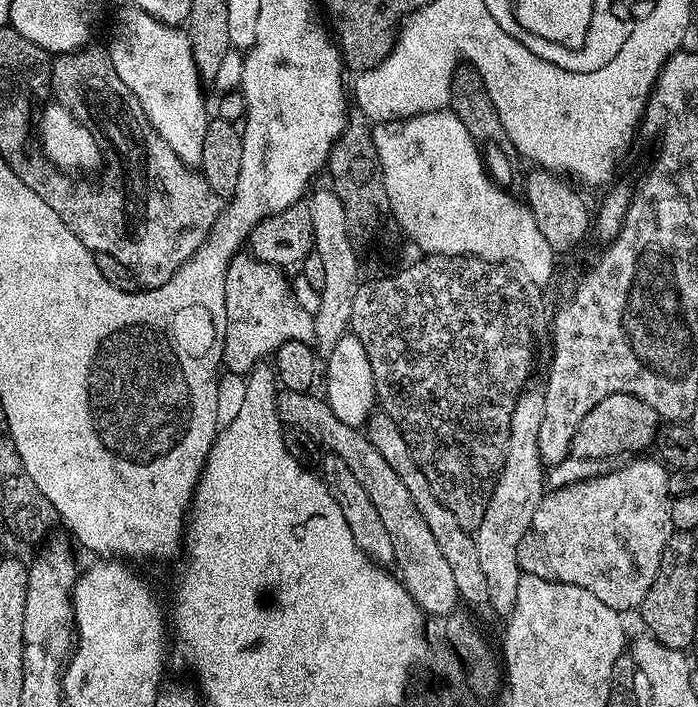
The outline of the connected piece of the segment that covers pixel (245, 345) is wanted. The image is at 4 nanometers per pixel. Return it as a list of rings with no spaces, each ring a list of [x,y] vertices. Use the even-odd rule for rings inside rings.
[[[255,258],[239,259],[237,264],[231,265],[226,276],[226,342],[223,344],[223,367],[232,373],[247,375],[259,365],[264,356],[273,355],[277,349],[287,341],[302,341],[313,343],[314,314],[303,309],[293,294],[291,281],[285,277],[283,269],[275,264],[266,263]]]

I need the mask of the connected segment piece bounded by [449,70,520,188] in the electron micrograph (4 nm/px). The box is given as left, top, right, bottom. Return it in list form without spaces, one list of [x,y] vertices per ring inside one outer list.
[[[475,70],[468,72],[457,71],[452,79],[452,90],[449,105],[451,111],[466,126],[467,132],[474,137],[480,146],[480,153],[484,159],[484,166],[488,175],[499,187],[510,188],[518,178],[518,162],[520,155],[506,131],[496,103],[489,96],[484,85],[484,79]]]

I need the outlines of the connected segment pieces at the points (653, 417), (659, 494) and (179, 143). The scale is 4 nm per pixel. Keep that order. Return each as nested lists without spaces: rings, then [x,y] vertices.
[[[610,394],[578,422],[578,430],[574,430],[571,455],[591,460],[611,461],[612,456],[628,458],[633,454],[644,454],[656,443],[656,432],[662,421],[654,406],[650,406],[642,398],[634,398],[630,394]]]
[[[636,458],[621,463],[624,464],[621,468],[613,467],[601,476],[545,491],[538,510],[534,510],[532,523],[532,531],[542,538],[546,546],[556,580],[590,590],[594,598],[606,602],[606,606],[621,614],[627,614],[631,608],[632,611],[639,609],[646,598],[646,590],[650,590],[654,578],[660,574],[662,550],[674,531],[668,505],[669,469],[659,459],[644,459],[648,458]]]
[[[121,8],[106,55],[118,78],[122,78],[138,98],[146,118],[154,130],[158,130],[166,146],[170,146],[184,164],[199,165],[210,113],[204,105],[204,92],[200,89],[202,77],[196,69],[187,31],[180,26],[163,24],[137,8]]]

